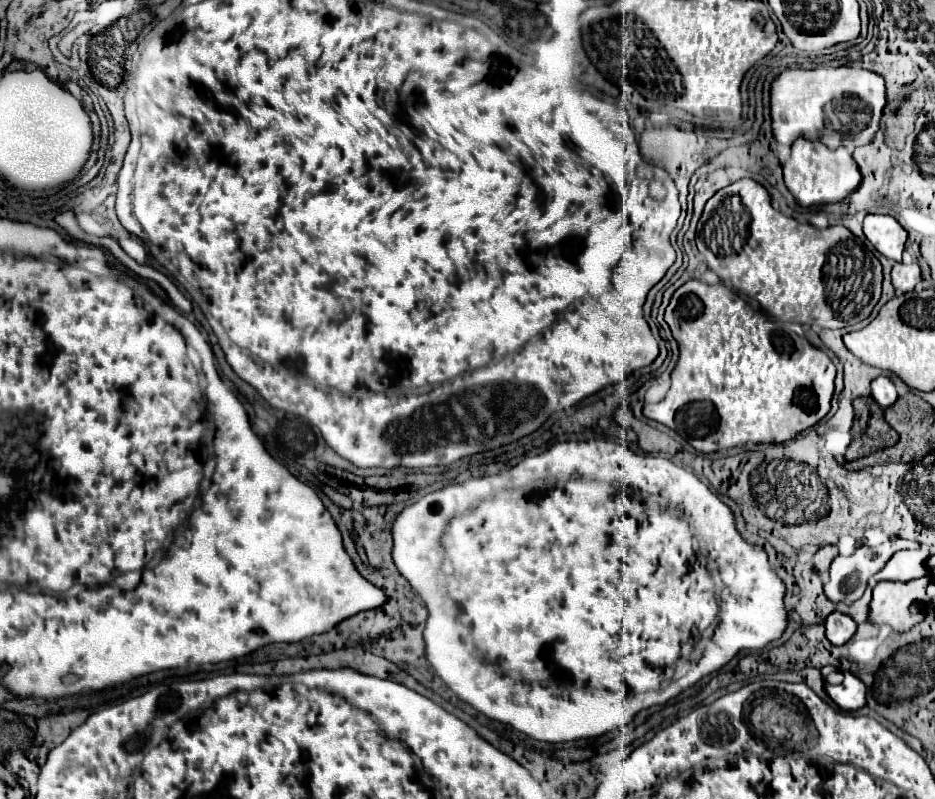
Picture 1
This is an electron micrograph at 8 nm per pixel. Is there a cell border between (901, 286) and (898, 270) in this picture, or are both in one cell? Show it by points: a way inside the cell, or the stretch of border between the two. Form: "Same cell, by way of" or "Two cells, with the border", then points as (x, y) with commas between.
Same cell, by way of (898, 278)

